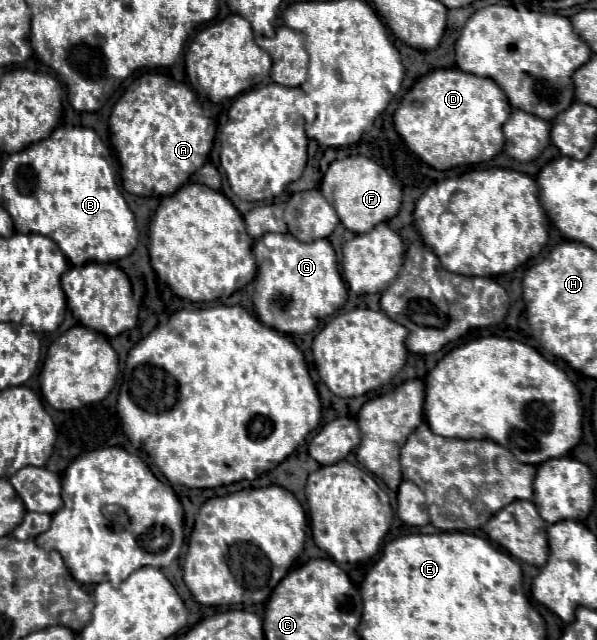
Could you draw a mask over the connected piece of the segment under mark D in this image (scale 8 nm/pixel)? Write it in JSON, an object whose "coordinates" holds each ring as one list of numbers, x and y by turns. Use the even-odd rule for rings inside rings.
{"coordinates":[[441,68,421,76,395,110,395,130,407,148,435,170,469,166,491,160,503,148,503,124,511,114,507,96,491,78,467,74,459,68],[419,100,421,106,413,102]]}

